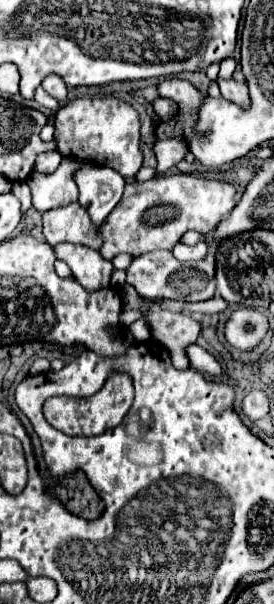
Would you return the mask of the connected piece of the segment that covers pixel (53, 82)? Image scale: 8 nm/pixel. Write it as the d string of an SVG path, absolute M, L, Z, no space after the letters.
M50 74L50 76L46 76L46 78L42 80L42 86L44 86L44 90L46 90L50 96L54 96L56 100L66 100L68 90L66 90L64 80L62 80L58 74Z

